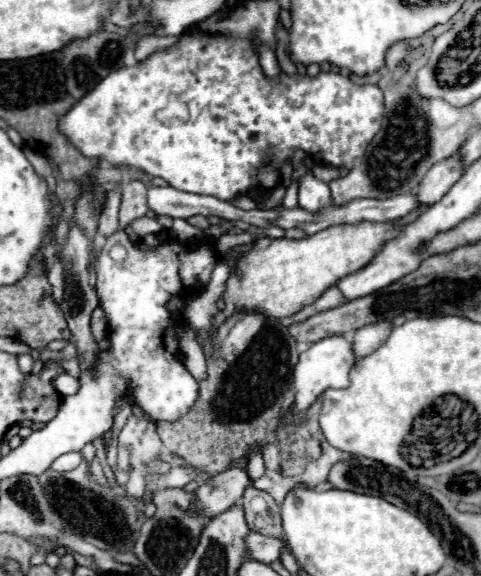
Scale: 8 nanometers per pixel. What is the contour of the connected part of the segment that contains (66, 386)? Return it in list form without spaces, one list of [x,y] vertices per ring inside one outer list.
[[[68,374],[56,376],[54,386],[56,386],[56,390],[58,390],[62,396],[70,396],[70,394],[76,394],[76,392],[78,392],[78,380],[72,378],[72,376],[68,376]]]

